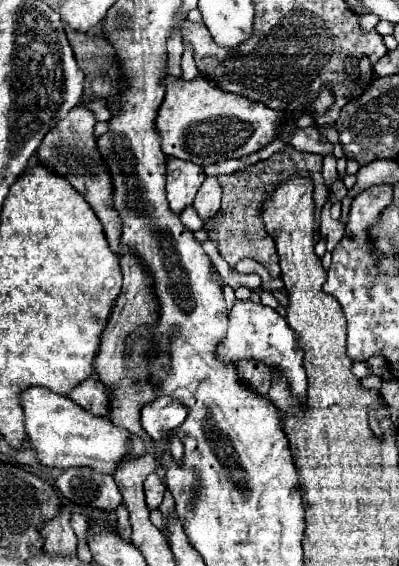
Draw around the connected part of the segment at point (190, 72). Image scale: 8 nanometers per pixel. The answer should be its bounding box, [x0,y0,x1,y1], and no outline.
[181,46,199,80]

